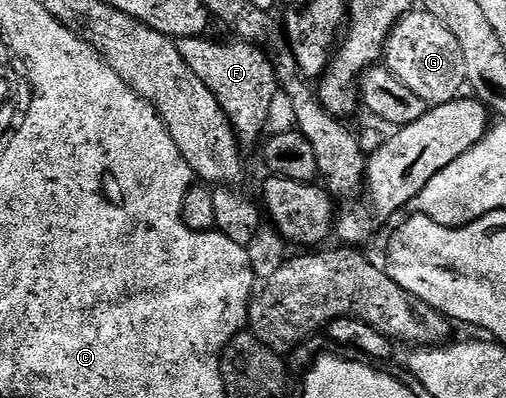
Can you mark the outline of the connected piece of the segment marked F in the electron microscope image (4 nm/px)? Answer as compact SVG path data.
M189 36L186 40L179 40L178 53L184 58L184 62L188 62L192 74L196 74L196 78L200 78L200 82L204 82L208 90L212 90L228 122L234 127L239 145L257 145L260 137L267 131L265 128L270 120L274 95L279 95L280 92L274 65L261 47L239 38L213 40L212 36Z

